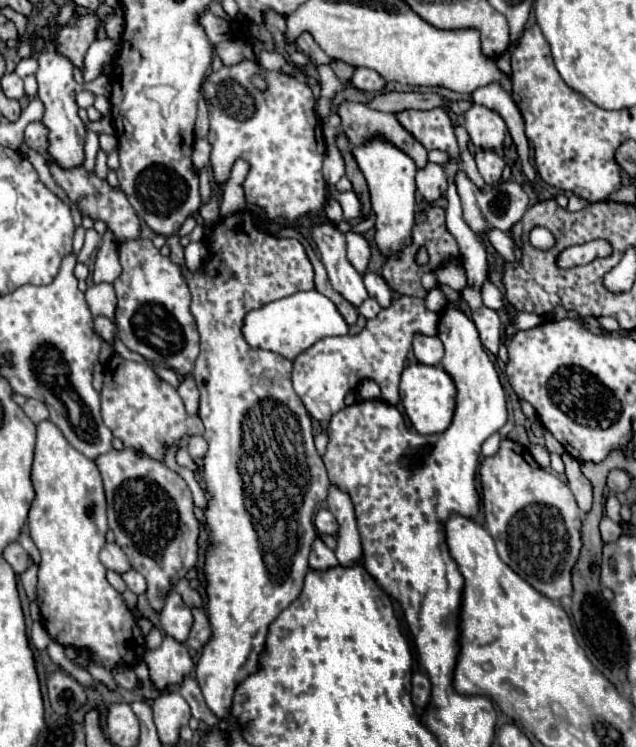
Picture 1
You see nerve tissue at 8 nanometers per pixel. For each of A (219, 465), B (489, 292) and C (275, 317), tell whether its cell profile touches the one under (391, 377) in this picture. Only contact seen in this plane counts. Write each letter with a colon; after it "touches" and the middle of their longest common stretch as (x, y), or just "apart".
A: touches (296, 393)
B: apart
C: touches (318, 341)

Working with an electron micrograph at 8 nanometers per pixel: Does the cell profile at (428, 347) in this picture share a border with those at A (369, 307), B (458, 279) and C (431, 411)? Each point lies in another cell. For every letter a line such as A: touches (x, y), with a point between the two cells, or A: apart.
A: apart
B: apart
C: touches (426, 363)

